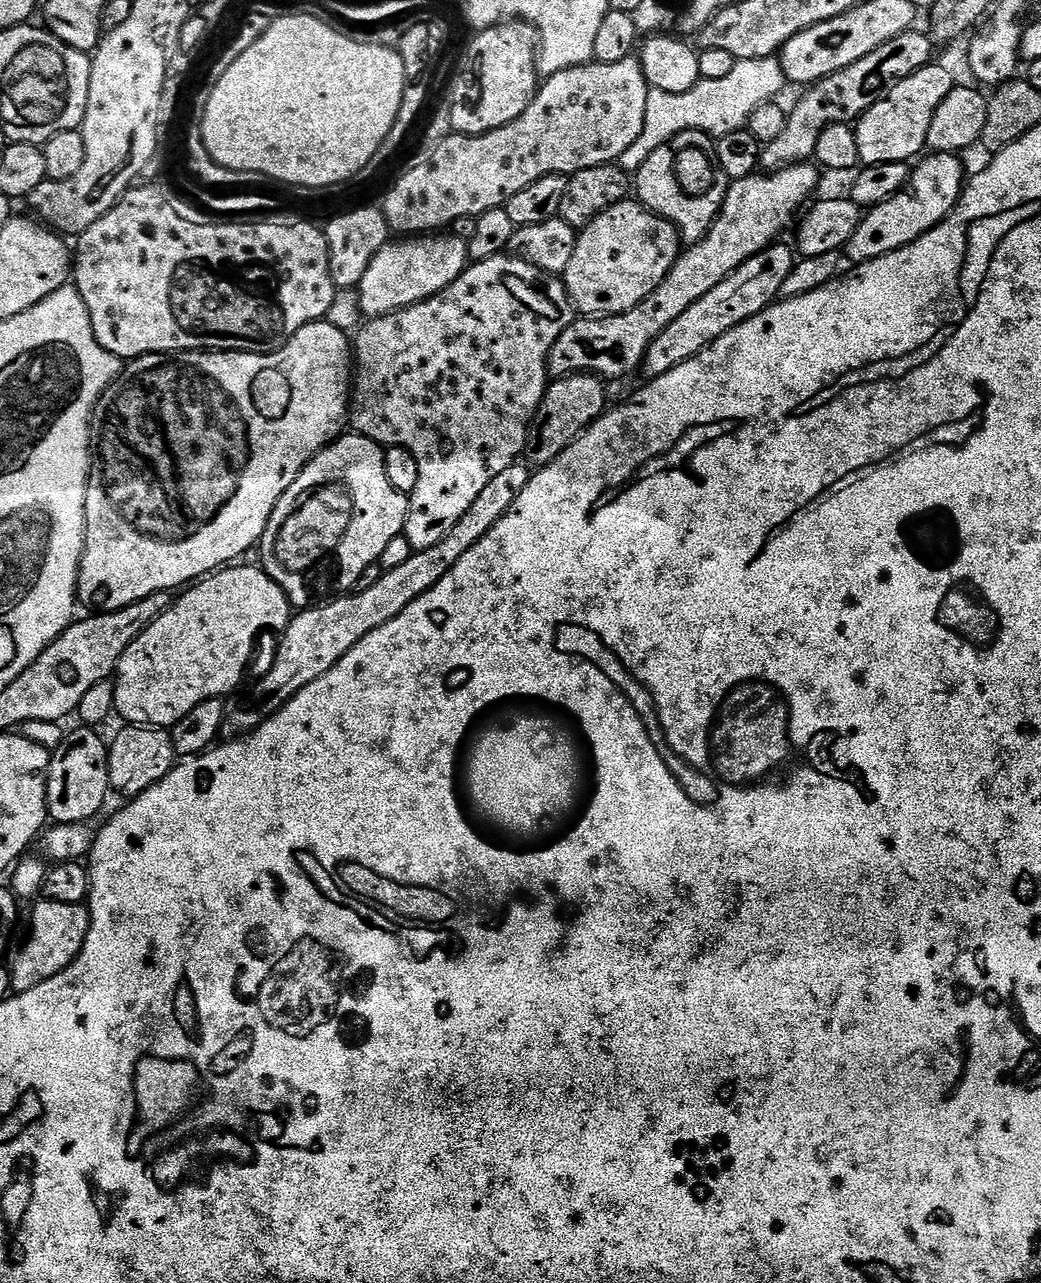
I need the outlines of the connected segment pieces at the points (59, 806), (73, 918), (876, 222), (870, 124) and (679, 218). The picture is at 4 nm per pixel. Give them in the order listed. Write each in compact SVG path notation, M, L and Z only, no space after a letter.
M79 726L80 728L76 728L73 732L69 731L67 735L65 735L64 740L61 742L58 747L56 747L55 751L51 753L50 759L48 761L48 781L46 782L46 802L48 803L48 814L49 817L56 824L82 824L88 821L91 821L91 816L96 816L100 811L104 808L104 803L107 802L108 796L110 797L110 785L108 783L108 744L106 740L103 740L102 737L99 736L99 731L93 730L88 726Z
M40 898L31 908L32 929L28 932L28 941L21 946L16 961L10 964L10 988L13 993L34 990L34 986L46 982L46 978L54 978L54 974L66 970L66 966L70 966L74 958L78 958L89 932L87 905Z
M932 152L925 155L919 161L921 164L911 169L910 179L900 191L867 209L858 230L854 230L846 245L846 253L848 252L852 262L873 260L882 254L898 250L926 234L935 224L942 223L960 201L960 193L966 183L960 159L955 152Z
M935 62L925 64L914 74L891 85L855 121L860 164L867 166L878 162L908 162L911 156L919 157L928 143L934 110L938 110L942 98L946 98L953 87L951 74Z
M689 130L680 132L667 144L658 146L634 173L634 196L651 212L656 212L675 224L683 243L691 246L701 240L708 233L708 227L715 222L716 215L720 212L720 203L724 200L725 189L716 188L720 180L722 181L724 171L722 166L715 162L709 163L708 172L701 176L684 176L683 160L687 152L697 152L709 162L715 161L716 140L707 132Z

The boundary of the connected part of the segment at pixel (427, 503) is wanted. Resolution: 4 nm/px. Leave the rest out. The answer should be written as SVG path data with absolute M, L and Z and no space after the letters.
M501 254L494 258L486 258L485 260L477 260L469 263L463 274L452 284L437 292L435 296L429 296L427 300L420 300L417 304L411 304L408 308L399 308L396 312L390 312L385 316L377 316L369 319L367 322L361 323L354 332L354 383L350 388L350 428L353 433L365 436L371 440L375 440L381 446L399 446L410 450L410 454L414 454L414 462L418 462L418 482L414 486L414 490L408 496L408 520L404 524L403 536L410 542L410 546L417 552L426 550L430 546L434 546L442 537L452 528L454 522L458 522L458 518L462 518L462 514L466 514L466 510L474 504L474 498L478 498L478 494L482 492L486 486L486 482L490 479L490 471L488 472L488 459L495 452L500 452L503 448L523 449L528 442L528 426L532 422L532 416L538 410L538 406L544 397L544 390L550 383L550 373L548 371L548 355L554 346L554 342L558 338L558 334L562 334L562 330L566 330L566 326L571 324L574 319L574 309L572 299L569 298L568 292L564 288L563 279L559 275L543 272L538 266L534 266L529 260L523 260L515 254Z

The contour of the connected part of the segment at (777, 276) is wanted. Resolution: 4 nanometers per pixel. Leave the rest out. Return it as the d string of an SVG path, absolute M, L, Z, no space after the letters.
M781 242L773 243L754 254L748 260L742 261L729 276L724 277L718 286L714 286L698 302L694 302L674 322L668 326L649 345L642 361L643 371L648 371L649 377L661 376L684 360L696 356L708 344L712 344L726 330L749 320L754 314L767 308L780 296L782 282L786 282L786 274L790 274L794 263L794 252Z

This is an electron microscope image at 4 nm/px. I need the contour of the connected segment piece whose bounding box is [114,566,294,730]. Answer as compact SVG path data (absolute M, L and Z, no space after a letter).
M225 566L193 583L187 590L181 591L179 595L172 601L172 607L167 608L165 612L153 622L146 630L142 630L142 634L138 634L138 638L134 638L130 642L130 646L126 646L126 650L122 654L122 658L116 663L114 673L114 683L116 685L116 703L115 711L120 712L120 716L132 726L147 726L149 728L171 729L182 718L186 718L186 714L190 714L190 710L194 710L194 706L198 706L207 700L218 700L227 697L227 692L232 692L240 684L240 679L244 676L244 671L248 668L248 659L252 656L252 643L256 640L256 635L263 628L277 628L283 630L288 627L289 620L294 615L294 609L288 600L287 594L282 590L282 586L278 586L278 582L274 582L274 578L270 578L263 570L263 567L256 568L236 568L240 566Z

